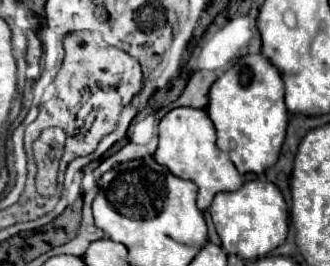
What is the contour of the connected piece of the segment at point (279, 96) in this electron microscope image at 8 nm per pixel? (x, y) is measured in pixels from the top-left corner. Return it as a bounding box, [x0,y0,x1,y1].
[207,53,289,175]

